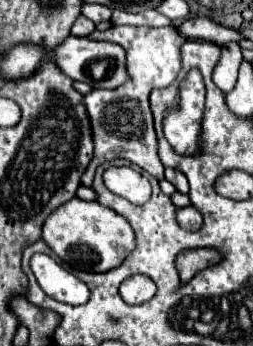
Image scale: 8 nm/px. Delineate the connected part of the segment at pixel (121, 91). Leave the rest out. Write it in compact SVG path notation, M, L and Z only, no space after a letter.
M112 26L104 32L94 30L90 40L116 42L126 52L126 72L130 76L128 82L114 90L96 90L92 88L84 96L84 106L90 116L92 138L94 138L94 156L88 168L82 174L82 184L92 186L94 170L108 160L126 158L132 164L144 168L148 174L158 180L164 178L164 166L158 158L158 142L152 124L152 112L148 104L148 96L154 88L166 88L180 70L180 46L186 42L184 36L176 34L172 26L168 28L146 28L146 26Z

